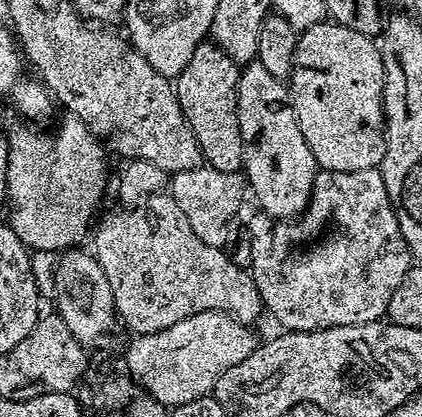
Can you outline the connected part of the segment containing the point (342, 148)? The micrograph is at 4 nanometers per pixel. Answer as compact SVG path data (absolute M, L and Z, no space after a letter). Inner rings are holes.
M326 20L319 24L311 24L311 28L300 31L297 35L297 47L294 52L296 65L287 79L289 87L289 99L293 101L295 116L299 120L299 128L303 128L303 138L311 148L318 167L331 172L359 172L360 170L375 170L380 167L385 155L385 144L387 141L387 131L385 128L385 65L381 59L380 45L370 35L363 32L351 32L351 28L338 26L332 20Z

